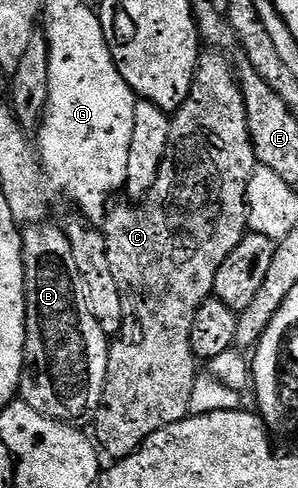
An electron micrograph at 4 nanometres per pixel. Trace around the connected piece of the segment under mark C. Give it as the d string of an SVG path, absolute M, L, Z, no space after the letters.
M224 51L201 52L194 71L194 83L190 95L186 99L186 103L182 103L182 107L176 110L171 118L170 139L154 187L151 187L149 193L139 204L113 204L102 222L106 239L106 256L110 258L110 271L114 275L114 283L118 283L118 295L122 295L122 315L124 316L120 332L115 334L114 340L108 347L108 374L104 380L100 406L94 418L94 424L96 424L95 444L105 454L108 452L112 459L130 456L134 450L140 448L140 444L146 438L154 435L154 431L162 431L162 427L170 427L170 423L178 423L189 416L190 395L194 391L194 383L198 376L198 370L196 370L198 359L190 347L190 327L194 327L194 315L198 311L198 307L202 307L206 298L213 296L214 275L218 275L218 267L222 267L222 263L226 263L226 255L230 255L230 251L234 251L234 247L238 247L238 243L248 229L248 184L250 183L250 175L256 170L258 162L252 146L252 136L248 130L246 105L242 99L240 83L233 62L231 60L228 62L228 57L229 54Z

